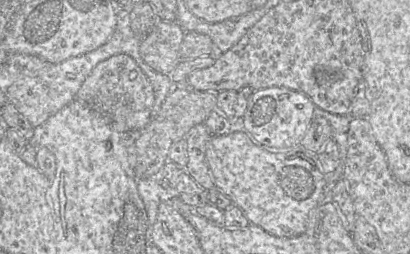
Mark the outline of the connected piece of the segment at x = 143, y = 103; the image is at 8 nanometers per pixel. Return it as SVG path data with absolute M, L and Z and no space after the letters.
M117 54L98 63L81 85L76 100L107 117L119 132L144 129L153 117L154 93L145 73L126 54Z

